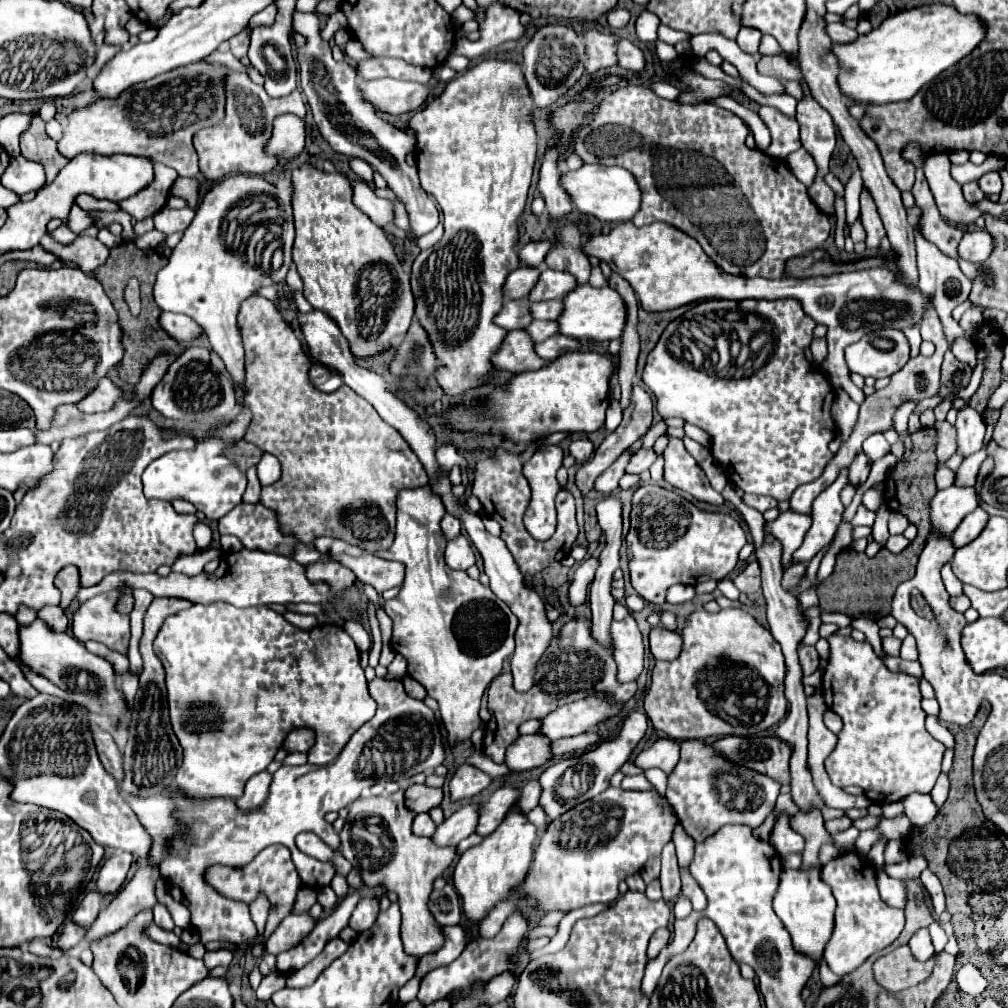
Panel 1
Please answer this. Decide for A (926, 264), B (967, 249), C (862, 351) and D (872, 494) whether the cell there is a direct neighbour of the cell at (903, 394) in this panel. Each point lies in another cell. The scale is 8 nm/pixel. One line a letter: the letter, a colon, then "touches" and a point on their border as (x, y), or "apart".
A: touches (941, 324)
B: apart
C: touches (900, 368)
D: apart

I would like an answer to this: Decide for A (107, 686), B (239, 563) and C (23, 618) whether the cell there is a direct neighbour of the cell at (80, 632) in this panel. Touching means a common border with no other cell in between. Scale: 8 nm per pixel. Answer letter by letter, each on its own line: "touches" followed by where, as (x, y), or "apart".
A: touches (79, 639)
B: touches (98, 594)
C: apart

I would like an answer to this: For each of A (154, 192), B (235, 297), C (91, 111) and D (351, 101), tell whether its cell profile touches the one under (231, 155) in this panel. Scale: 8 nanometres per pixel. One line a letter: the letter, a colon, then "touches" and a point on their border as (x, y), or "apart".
A: apart
B: touches (235, 173)
C: touches (224, 99)
D: touches (303, 96)

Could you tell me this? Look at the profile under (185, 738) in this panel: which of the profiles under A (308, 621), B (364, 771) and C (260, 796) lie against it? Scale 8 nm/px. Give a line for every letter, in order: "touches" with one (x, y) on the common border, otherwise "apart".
A: touches (297, 626)
B: touches (353, 733)
C: touches (246, 784)

